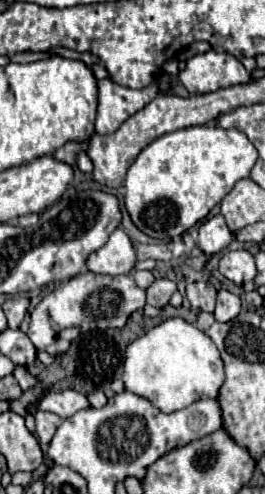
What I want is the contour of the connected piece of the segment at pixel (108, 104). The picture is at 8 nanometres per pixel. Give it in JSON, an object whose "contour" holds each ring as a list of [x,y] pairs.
{"contour":[[[99,80],[97,86],[99,86],[97,120],[95,120],[97,134],[115,132],[129,116],[133,116],[143,106],[147,106],[159,94],[157,82],[141,90],[125,88],[111,80]]]}

